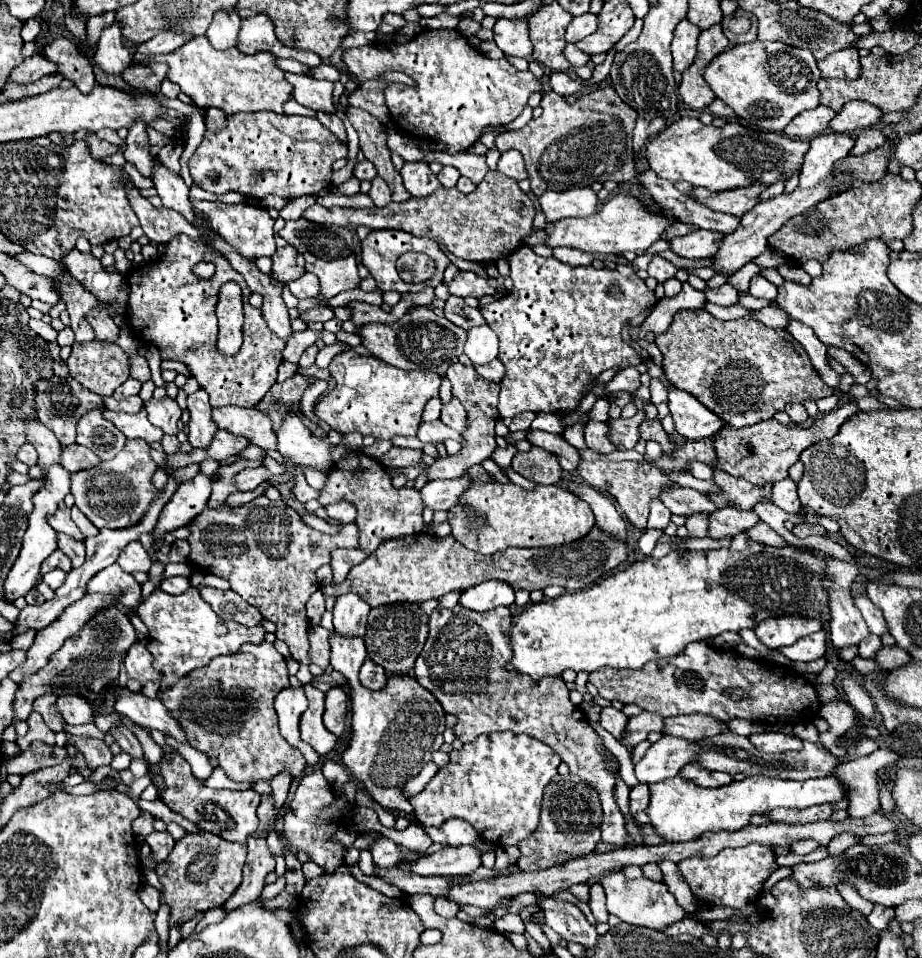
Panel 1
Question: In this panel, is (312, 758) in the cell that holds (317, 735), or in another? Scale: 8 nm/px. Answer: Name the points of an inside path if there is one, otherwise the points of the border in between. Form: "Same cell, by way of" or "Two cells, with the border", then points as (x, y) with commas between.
Two cells, with the border (304, 687), (305, 695), (308, 699), (308, 707), (300, 718), (300, 736), (305, 743), (308, 743), (317, 751), (320, 757)

